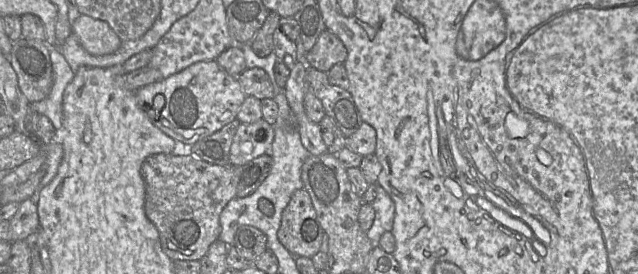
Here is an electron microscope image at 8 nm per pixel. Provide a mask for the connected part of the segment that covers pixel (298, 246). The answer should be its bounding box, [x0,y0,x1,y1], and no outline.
[278,188,324,258]

